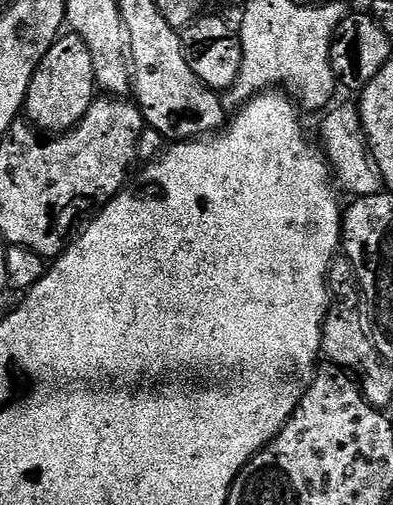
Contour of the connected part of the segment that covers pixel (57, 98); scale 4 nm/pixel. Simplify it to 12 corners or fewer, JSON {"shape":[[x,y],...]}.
{"shape":[[62,34],[31,78],[24,115],[68,132],[94,102],[95,66]]}

